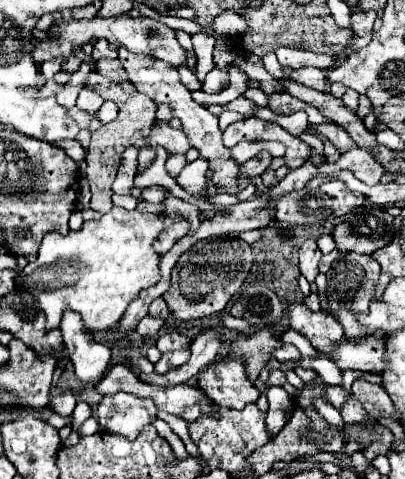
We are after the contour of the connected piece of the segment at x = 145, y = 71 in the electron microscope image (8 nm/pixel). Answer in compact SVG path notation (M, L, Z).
M120 47L118 49L120 53L120 61L130 77L130 81L134 83L134 87L148 95L150 99L154 99L158 105L170 105L172 109L172 115L178 117L182 121L182 131L188 135L188 141L192 147L196 147L200 151L200 157L208 159L210 161L210 167L214 169L214 177L212 177L212 183L218 187L218 193L238 193L238 179L236 179L236 173L238 173L238 163L230 157L230 149L224 147L222 143L222 131L218 127L218 117L214 117L212 113L208 113L202 105L198 105L192 97L190 97L190 91L180 83L180 77L178 77L178 71L160 61L160 59L154 59L150 55L138 55L138 53L130 53L128 49Z

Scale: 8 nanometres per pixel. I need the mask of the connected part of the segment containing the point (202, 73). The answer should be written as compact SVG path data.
M197 33L191 36L193 50L197 57L195 66L196 76L200 83L204 82L207 73L214 67L213 51L215 47L215 39L205 33Z

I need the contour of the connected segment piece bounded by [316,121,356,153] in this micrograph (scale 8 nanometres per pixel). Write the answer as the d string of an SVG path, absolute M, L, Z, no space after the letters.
M328 121L328 123L322 123L322 125L318 125L316 127L322 135L326 135L334 145L336 145L336 149L340 151L340 153L346 153L348 149L352 149L356 143L352 141L352 137L340 127L340 125L336 125L336 123L332 123L332 121Z

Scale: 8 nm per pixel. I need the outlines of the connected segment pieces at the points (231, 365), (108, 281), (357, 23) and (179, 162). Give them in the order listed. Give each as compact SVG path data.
M220 355L198 373L198 387L214 403L232 409L242 409L260 397L258 389L250 385L244 375L244 363L240 363L240 359L228 359L228 355Z
M112 207L108 215L102 215L100 221L86 221L80 231L70 231L68 235L60 235L56 231L44 235L36 261L28 263L24 271L16 277L16 291L30 293L36 299L36 307L46 315L46 331L60 327L64 309L72 309L80 313L82 323L90 331L112 329L120 323L126 307L138 293L146 287L152 287L158 279L158 263L160 255L152 249L154 239L162 231L162 215L126 211L122 207Z
M354 11L352 13L352 29L354 29L354 33L358 37L364 37L364 35L372 33L374 19L376 19L376 11Z
M170 155L170 159L166 161L166 171L168 171L170 177L178 179L180 171L182 171L186 165L188 165L188 159L186 159L184 155Z

